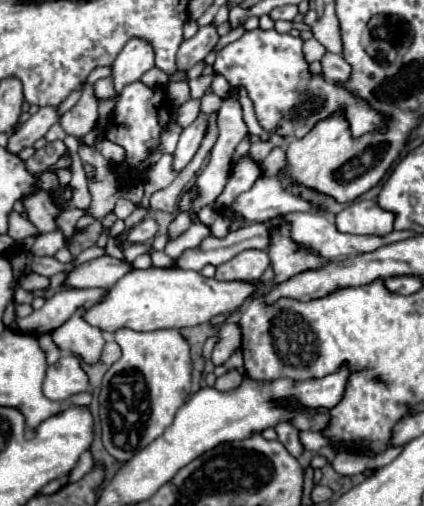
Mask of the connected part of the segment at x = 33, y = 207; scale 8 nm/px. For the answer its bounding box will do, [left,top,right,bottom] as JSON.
[24,193,60,235]

